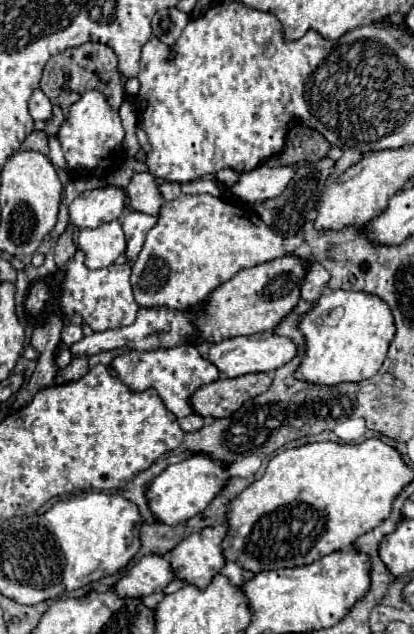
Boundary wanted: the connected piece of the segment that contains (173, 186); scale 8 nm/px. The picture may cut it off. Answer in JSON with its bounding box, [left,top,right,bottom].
[160,182,180,200]

